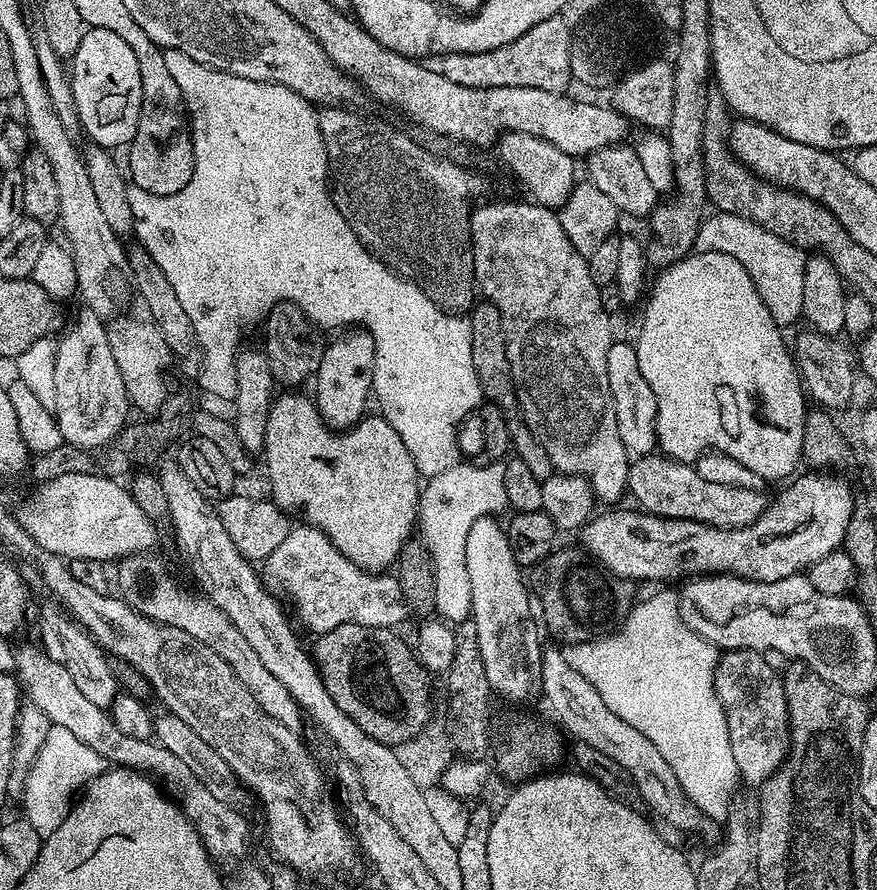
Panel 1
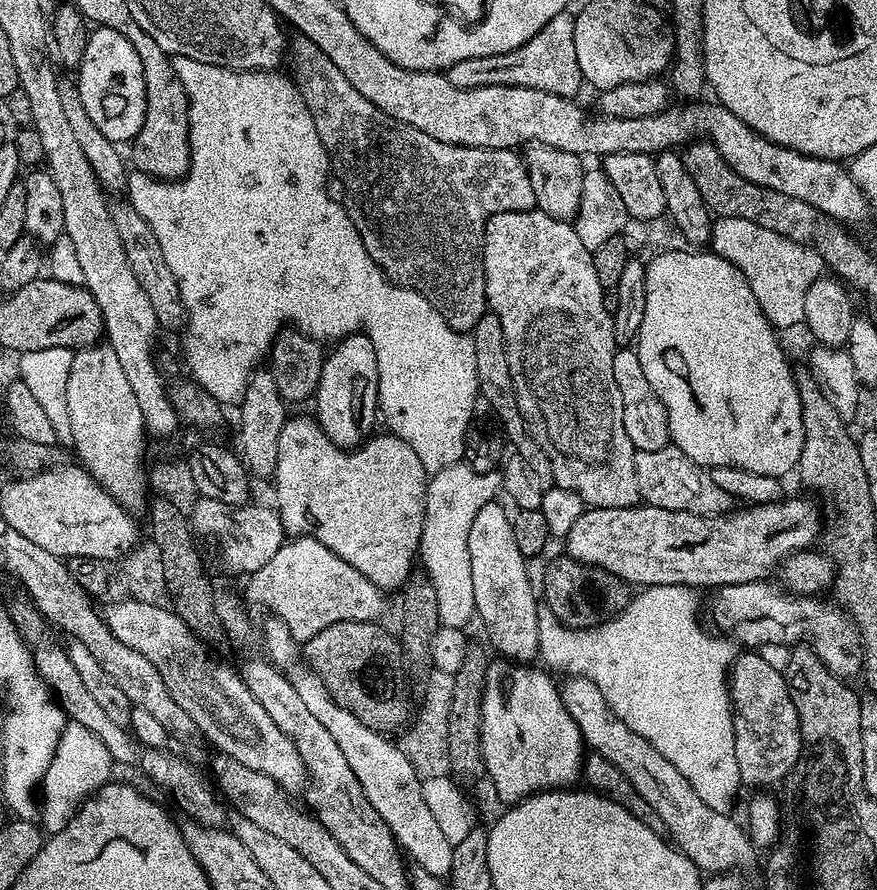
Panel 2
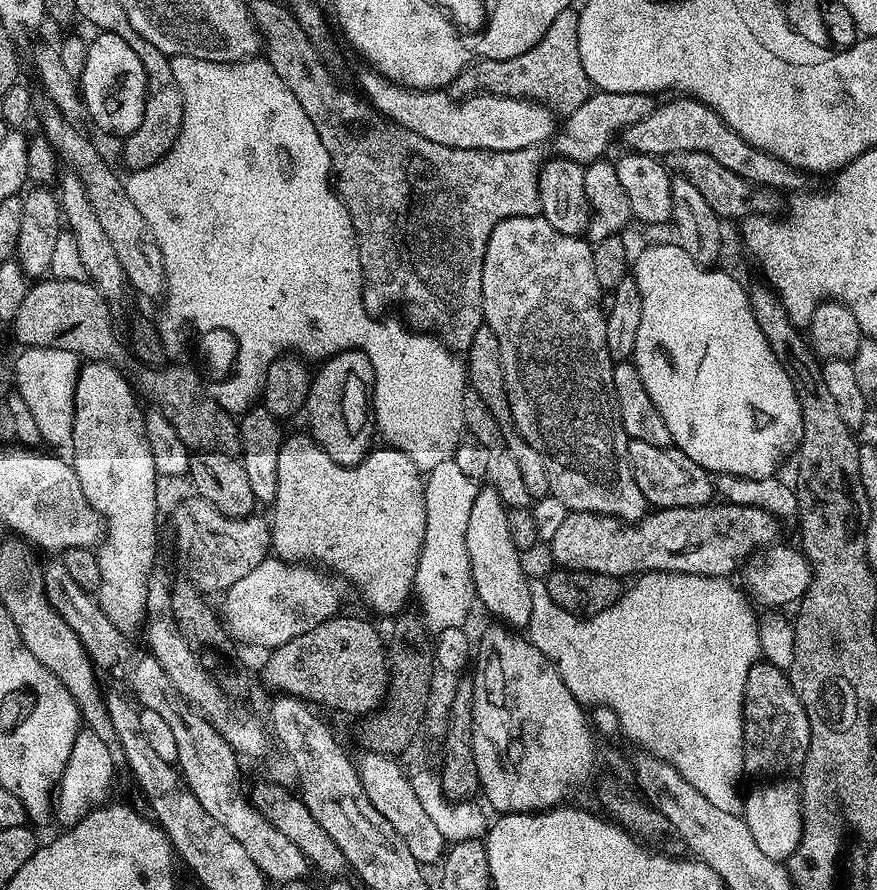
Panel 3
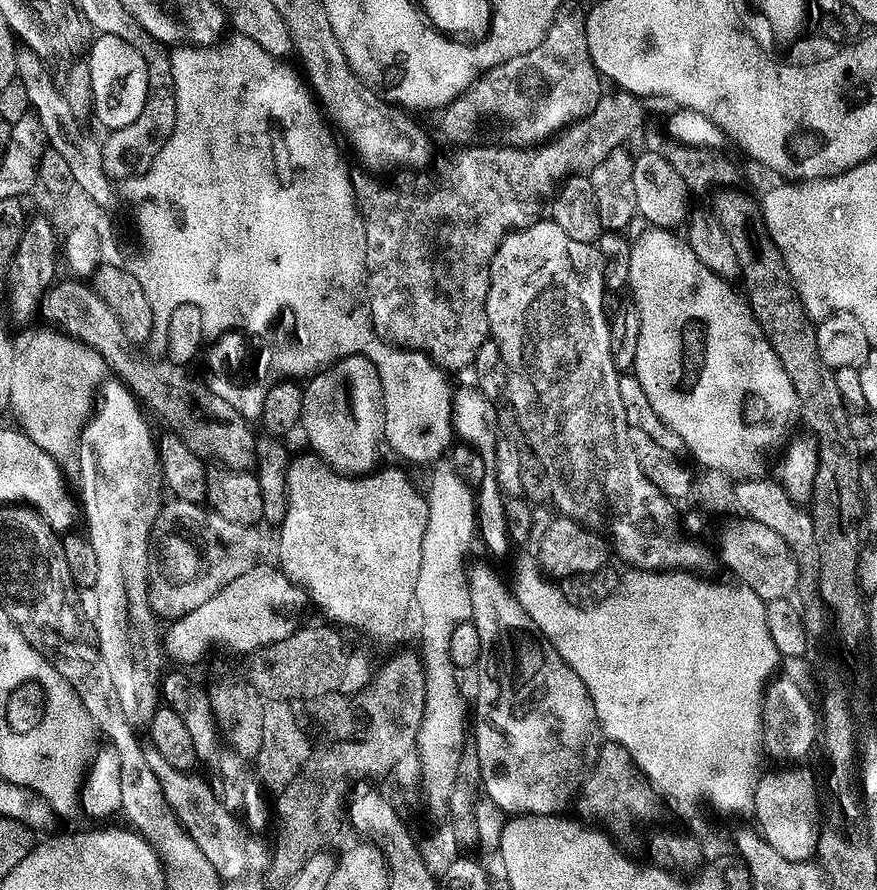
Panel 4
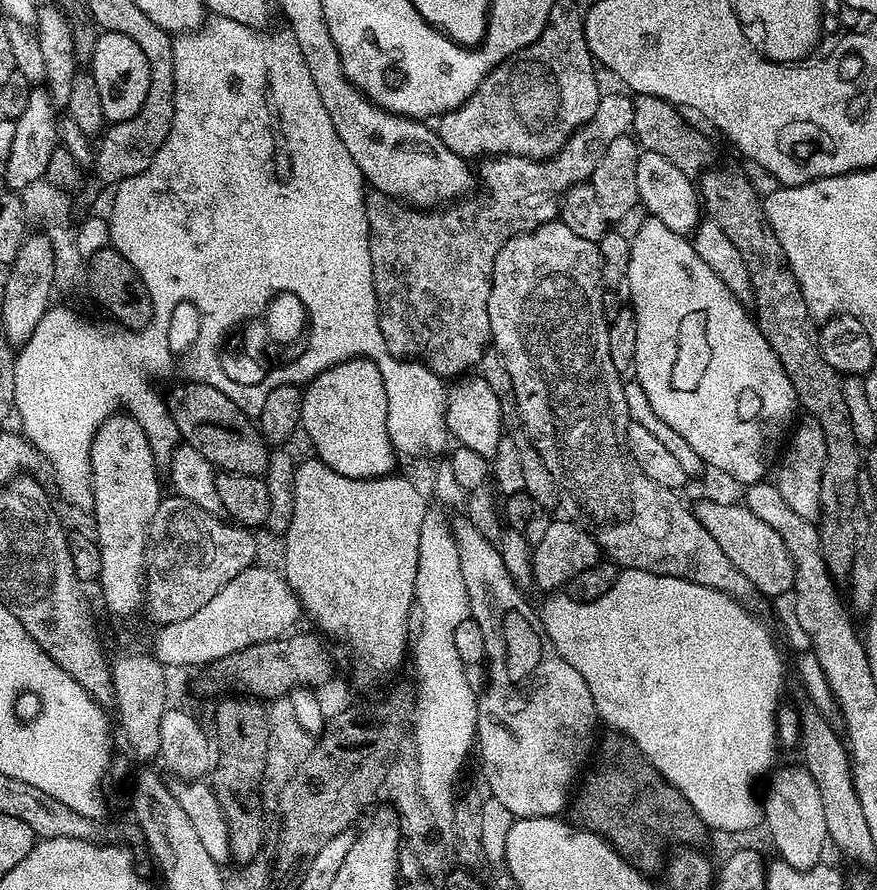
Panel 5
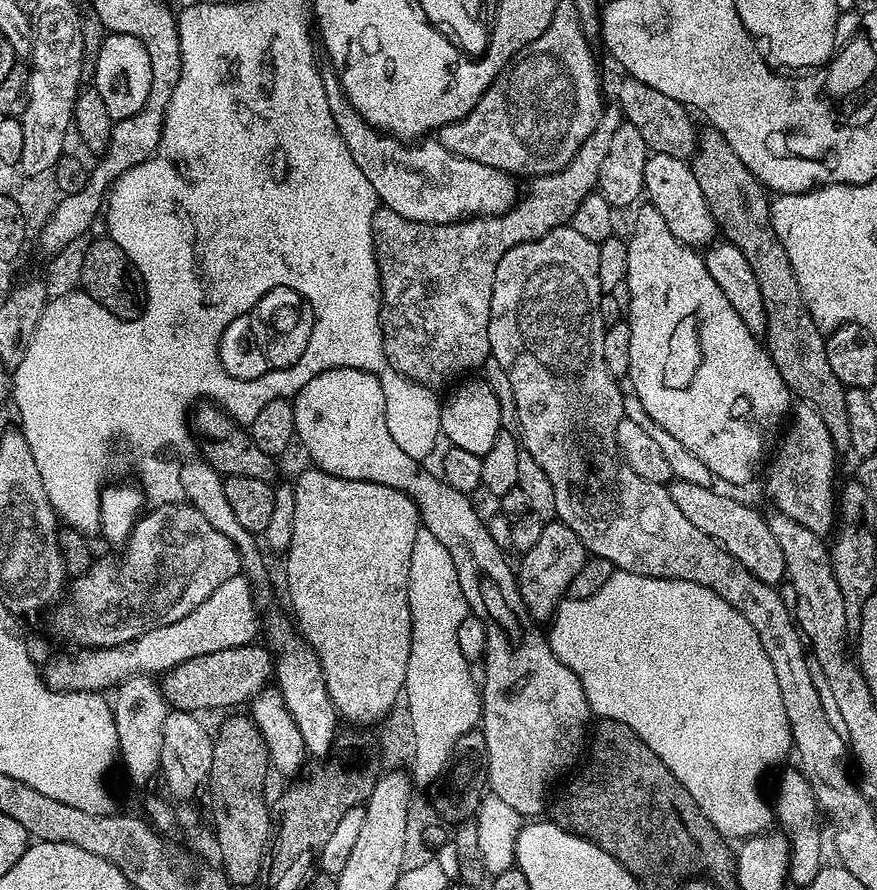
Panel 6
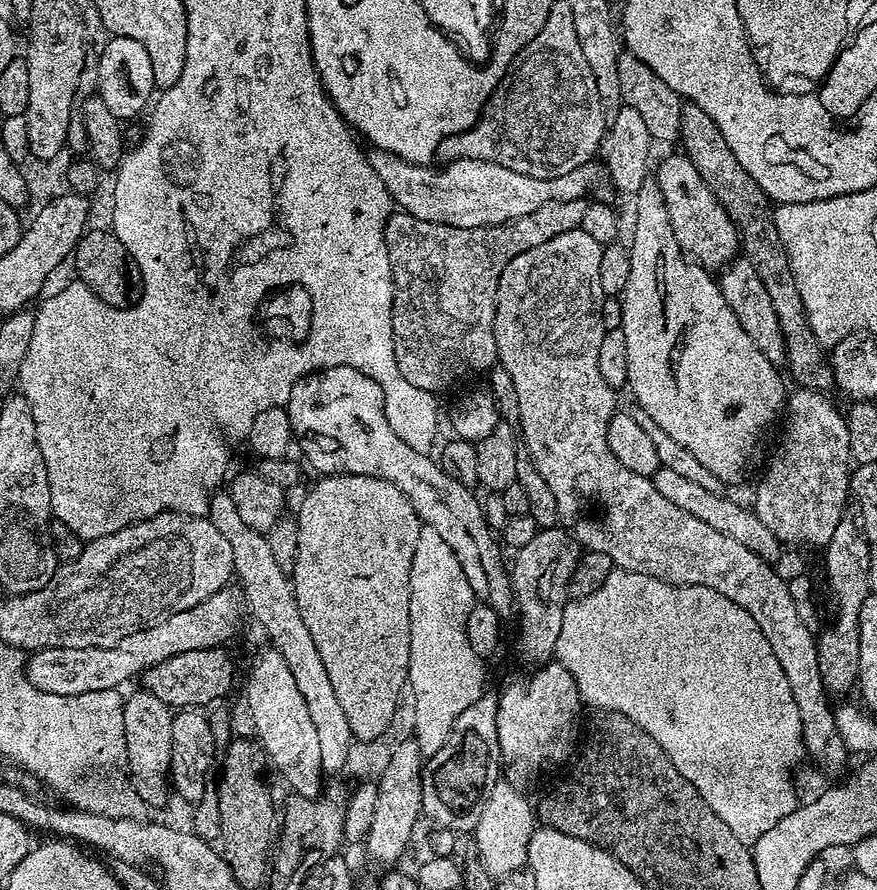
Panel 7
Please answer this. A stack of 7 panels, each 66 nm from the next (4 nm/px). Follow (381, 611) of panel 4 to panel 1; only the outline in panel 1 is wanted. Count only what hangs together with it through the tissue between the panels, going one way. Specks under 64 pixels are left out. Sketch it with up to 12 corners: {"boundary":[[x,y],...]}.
{"boundary":[[284,390],[271,499],[367,572],[395,565],[422,477],[394,426],[333,430]]}

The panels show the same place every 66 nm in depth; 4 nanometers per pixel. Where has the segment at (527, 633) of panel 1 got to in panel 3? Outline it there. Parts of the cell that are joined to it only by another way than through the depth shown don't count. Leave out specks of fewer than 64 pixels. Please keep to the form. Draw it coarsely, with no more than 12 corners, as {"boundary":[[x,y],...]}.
{"boundary":[[495,486],[466,522],[476,598],[513,629],[530,622],[530,580]]}

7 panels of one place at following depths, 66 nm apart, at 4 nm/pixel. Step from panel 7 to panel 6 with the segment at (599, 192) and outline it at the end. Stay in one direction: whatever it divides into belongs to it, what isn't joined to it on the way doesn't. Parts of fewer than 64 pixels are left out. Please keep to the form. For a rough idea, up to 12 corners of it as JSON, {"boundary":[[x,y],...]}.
{"boundary":[[320,77],[334,126],[383,207],[414,222],[501,216],[509,173],[436,138],[405,142]]}

